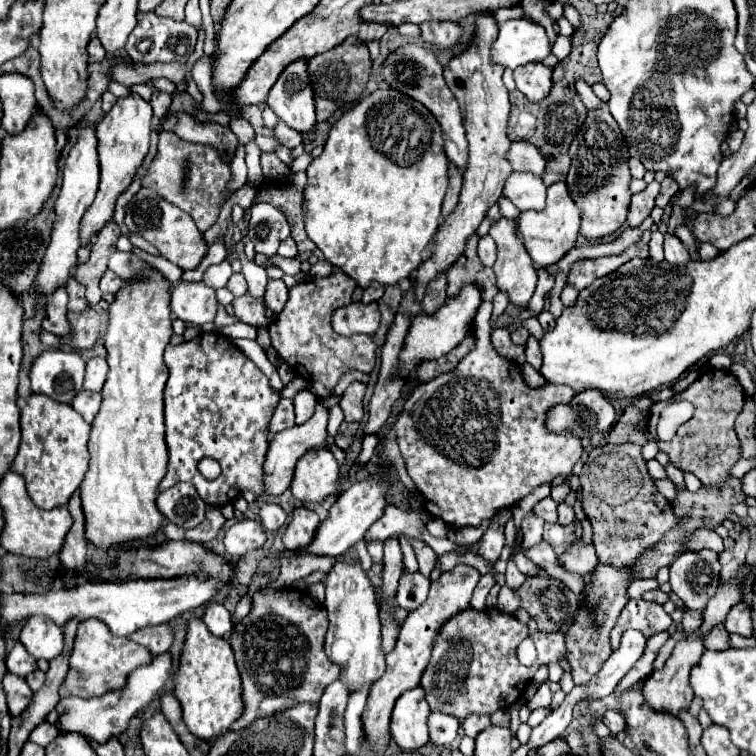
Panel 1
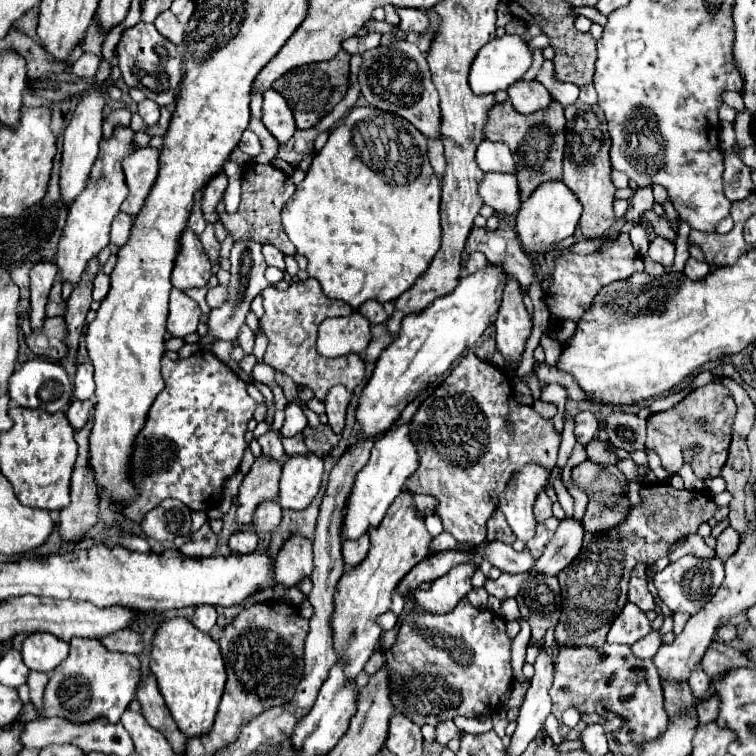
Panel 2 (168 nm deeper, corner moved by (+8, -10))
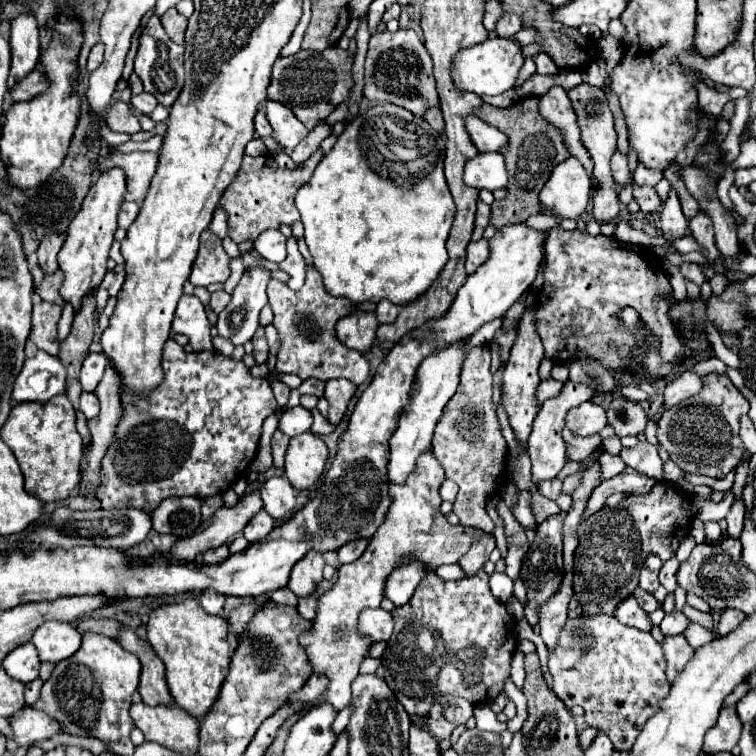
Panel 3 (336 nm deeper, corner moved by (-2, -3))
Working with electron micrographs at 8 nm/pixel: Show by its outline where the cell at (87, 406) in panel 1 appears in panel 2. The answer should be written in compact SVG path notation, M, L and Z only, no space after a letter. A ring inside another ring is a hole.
M74 400L66 412L66 418L70 420L72 428L74 430L82 430L86 424L88 424L88 418L90 418L90 412L94 408L94 402L92 400Z

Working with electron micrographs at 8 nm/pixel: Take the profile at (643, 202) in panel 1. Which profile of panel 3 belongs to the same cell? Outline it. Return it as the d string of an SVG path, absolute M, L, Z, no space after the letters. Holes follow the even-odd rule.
M638 163L638 169L634 173L634 183L638 183L638 185L652 185L654 187L662 177L664 175L662 175L660 169L648 169L642 163Z

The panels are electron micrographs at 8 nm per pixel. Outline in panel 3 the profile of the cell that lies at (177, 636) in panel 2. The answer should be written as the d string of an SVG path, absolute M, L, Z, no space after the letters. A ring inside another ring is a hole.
M186 597L184 601L156 607L150 613L146 629L148 643L166 665L166 683L172 699L194 717L206 715L230 669L228 621L220 615L206 613L198 599Z

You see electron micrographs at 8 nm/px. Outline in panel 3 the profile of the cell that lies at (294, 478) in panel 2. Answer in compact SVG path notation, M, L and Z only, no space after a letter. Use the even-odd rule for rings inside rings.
M306 431L290 439L284 475L288 477L294 489L308 489L322 475L326 459L328 459L326 443L318 435Z

